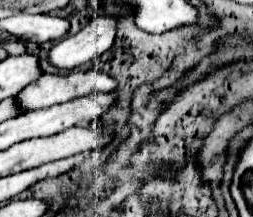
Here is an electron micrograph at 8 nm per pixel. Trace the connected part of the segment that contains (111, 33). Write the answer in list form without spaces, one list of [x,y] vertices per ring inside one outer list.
[[[92,18],[78,34],[54,44],[48,52],[48,64],[58,70],[72,70],[110,50],[116,36],[116,18]]]

